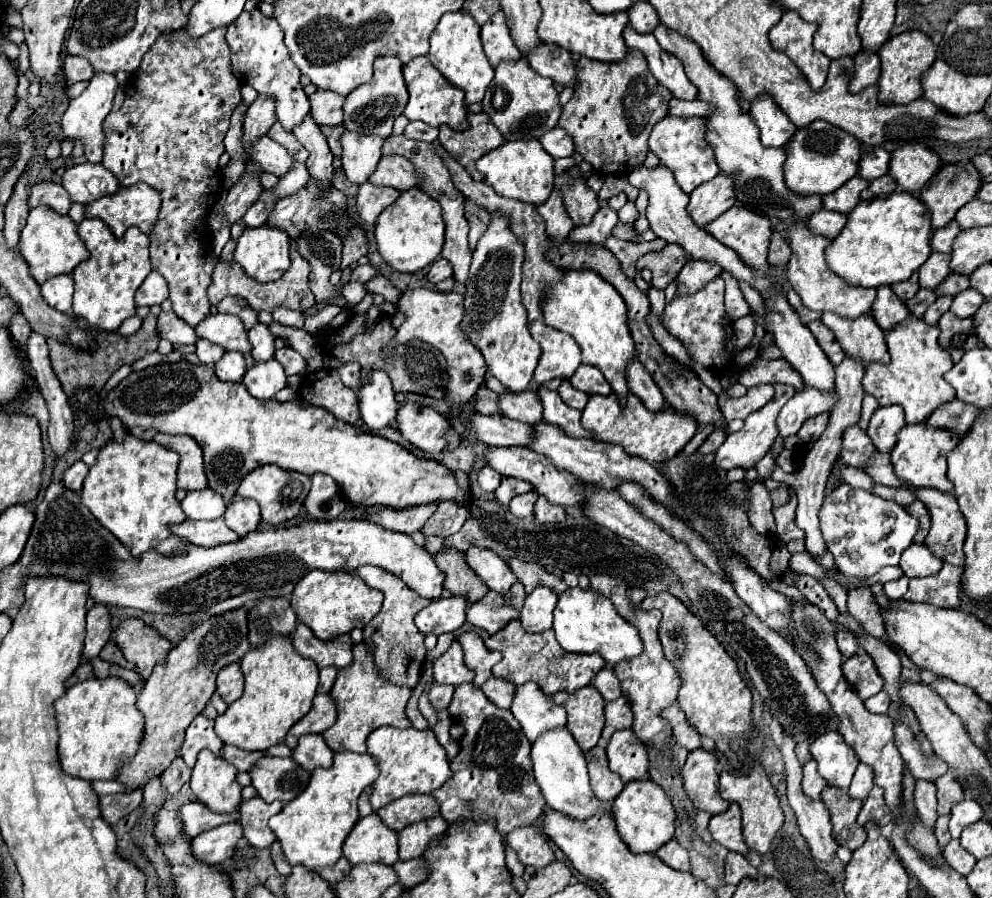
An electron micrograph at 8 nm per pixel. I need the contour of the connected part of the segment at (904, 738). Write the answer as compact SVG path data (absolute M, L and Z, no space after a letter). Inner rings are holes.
M896 721L896 745L908 767L908 771L918 779L936 781L940 775L948 771L948 765L936 755L924 755L920 743L914 739L912 731Z

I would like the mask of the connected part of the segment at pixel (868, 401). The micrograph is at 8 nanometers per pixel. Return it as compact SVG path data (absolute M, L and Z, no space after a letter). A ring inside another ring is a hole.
M866 395L866 397L864 397L864 403L862 403L862 419L860 419L860 423L858 423L862 429L866 429L868 421L870 421L870 415L872 415L876 409L878 409L878 401L876 401L872 395Z

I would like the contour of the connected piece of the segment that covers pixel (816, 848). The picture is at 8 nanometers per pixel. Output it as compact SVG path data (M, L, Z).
M784 733L784 745L780 747L782 751L782 757L784 757L784 763L786 763L786 785L788 785L788 801L790 801L790 807L794 809L796 813L796 819L798 819L798 827L800 827L800 833L802 837L806 839L814 859L818 861L832 861L834 855L836 855L836 841L832 839L832 823L830 823L830 815L828 815L828 809L822 801L812 801L808 799L804 793L802 793L802 787L800 787L800 781L802 781L802 767L794 755L794 741L788 733Z

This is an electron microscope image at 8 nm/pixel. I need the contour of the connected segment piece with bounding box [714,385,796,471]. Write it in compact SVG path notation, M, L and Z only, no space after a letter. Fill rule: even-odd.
M774 385L776 389L776 395L770 403L766 403L762 409L758 409L756 413L748 415L746 421L744 421L744 427L738 431L738 433L730 433L726 437L726 441L718 447L716 451L716 457L714 457L714 463L716 467L724 469L724 471L730 471L730 469L752 469L770 449L770 445L774 443L774 439L778 437L778 429L776 429L776 417L780 413L780 409L786 405L786 401L796 393L794 387L788 387L788 385Z

